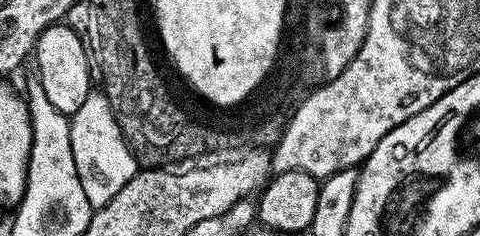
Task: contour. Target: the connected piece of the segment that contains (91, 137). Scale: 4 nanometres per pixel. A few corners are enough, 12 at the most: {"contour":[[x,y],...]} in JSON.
{"contour":[[103,92],[70,117],[70,147],[93,210],[138,172]]}

